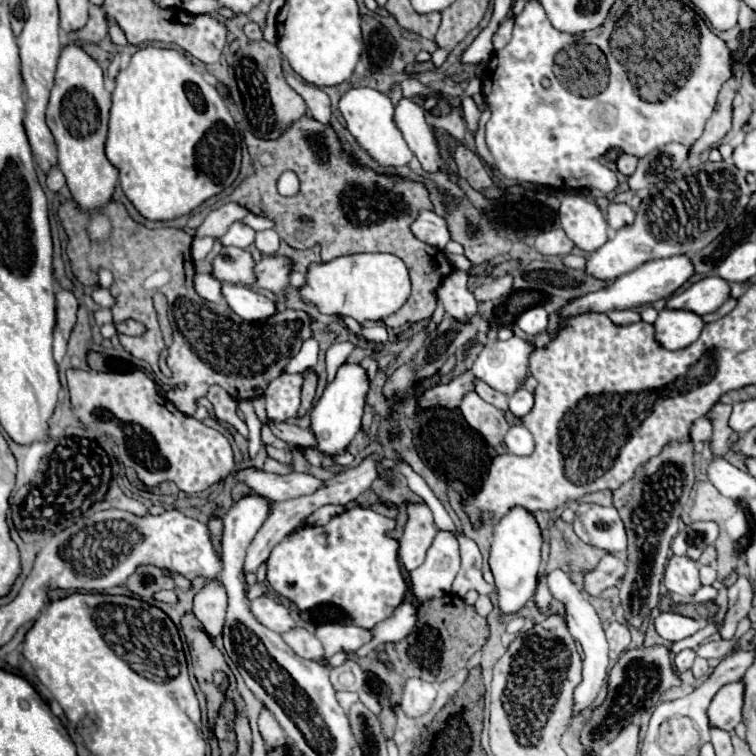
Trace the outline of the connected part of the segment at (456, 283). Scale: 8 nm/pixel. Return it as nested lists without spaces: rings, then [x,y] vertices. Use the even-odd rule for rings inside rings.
[[[453,271],[445,278],[437,291],[445,312],[457,321],[469,321],[477,313],[477,301],[467,289],[467,273]]]

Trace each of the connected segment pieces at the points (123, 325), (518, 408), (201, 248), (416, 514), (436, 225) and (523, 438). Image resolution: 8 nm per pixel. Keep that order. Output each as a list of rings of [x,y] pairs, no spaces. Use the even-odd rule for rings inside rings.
[[[133,319],[115,323],[115,327],[117,327],[119,333],[125,333],[125,335],[141,335],[141,333],[145,333],[145,325],[141,325],[141,323],[133,321]]]
[[[517,389],[517,393],[513,393],[509,397],[509,411],[515,417],[523,417],[533,409],[533,395],[527,389]]]
[[[203,237],[203,239],[193,239],[193,245],[191,245],[191,255],[195,261],[199,259],[205,259],[205,255],[211,251],[215,243],[215,237]]]
[[[425,503],[419,505],[409,505],[407,509],[409,521],[405,525],[403,537],[401,537],[401,563],[411,573],[425,561],[425,553],[429,545],[433,543],[433,537],[437,533],[437,527],[433,523],[431,509]]]
[[[421,211],[417,221],[413,221],[411,229],[417,239],[421,239],[423,243],[437,247],[437,249],[445,249],[445,245],[449,241],[449,231],[447,231],[445,219],[435,215],[433,211]]]
[[[513,425],[505,437],[505,445],[513,455],[533,453],[533,435],[523,425]]]

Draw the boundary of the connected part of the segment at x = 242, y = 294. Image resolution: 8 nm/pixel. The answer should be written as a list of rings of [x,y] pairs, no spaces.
[[[221,283],[221,295],[227,301],[227,305],[245,321],[259,321],[267,319],[275,313],[275,303],[269,301],[265,295],[247,289],[243,285],[233,283]]]

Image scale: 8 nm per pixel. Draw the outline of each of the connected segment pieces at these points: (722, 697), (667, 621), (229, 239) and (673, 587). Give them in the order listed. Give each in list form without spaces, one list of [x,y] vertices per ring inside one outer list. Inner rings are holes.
[[[735,681],[721,687],[707,709],[709,725],[731,733],[735,725],[741,721],[741,707],[743,707],[743,683]]]
[[[667,611],[667,613],[659,613],[657,619],[653,621],[655,625],[655,631],[665,639],[665,641],[681,641],[689,635],[693,635],[695,631],[699,631],[699,621],[695,619],[689,619],[689,617],[683,617],[679,613],[673,613],[673,611]]]
[[[233,223],[229,227],[229,231],[223,237],[219,237],[219,241],[225,247],[233,245],[233,247],[245,249],[245,247],[249,247],[255,241],[255,231],[251,227],[247,227],[245,223]]]
[[[673,555],[667,561],[663,583],[671,595],[677,595],[679,599],[689,599],[701,587],[699,563],[689,561],[689,557]]]

